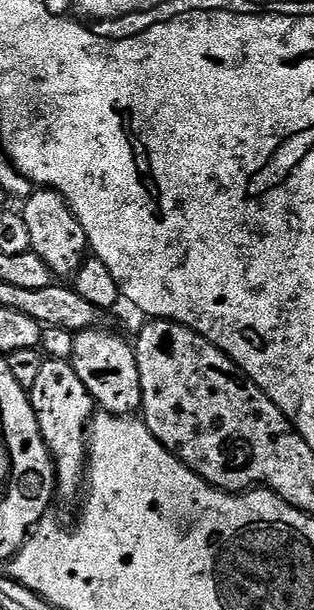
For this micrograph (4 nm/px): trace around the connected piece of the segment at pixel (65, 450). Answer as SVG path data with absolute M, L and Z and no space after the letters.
M47 360L29 391L29 397L37 416L37 424L41 428L41 436L55 462L55 488L58 497L63 497L67 502L73 501L75 497L78 499L87 477L89 423L97 410L91 393L85 388L85 384L81 384L81 376L77 376L70 361Z

